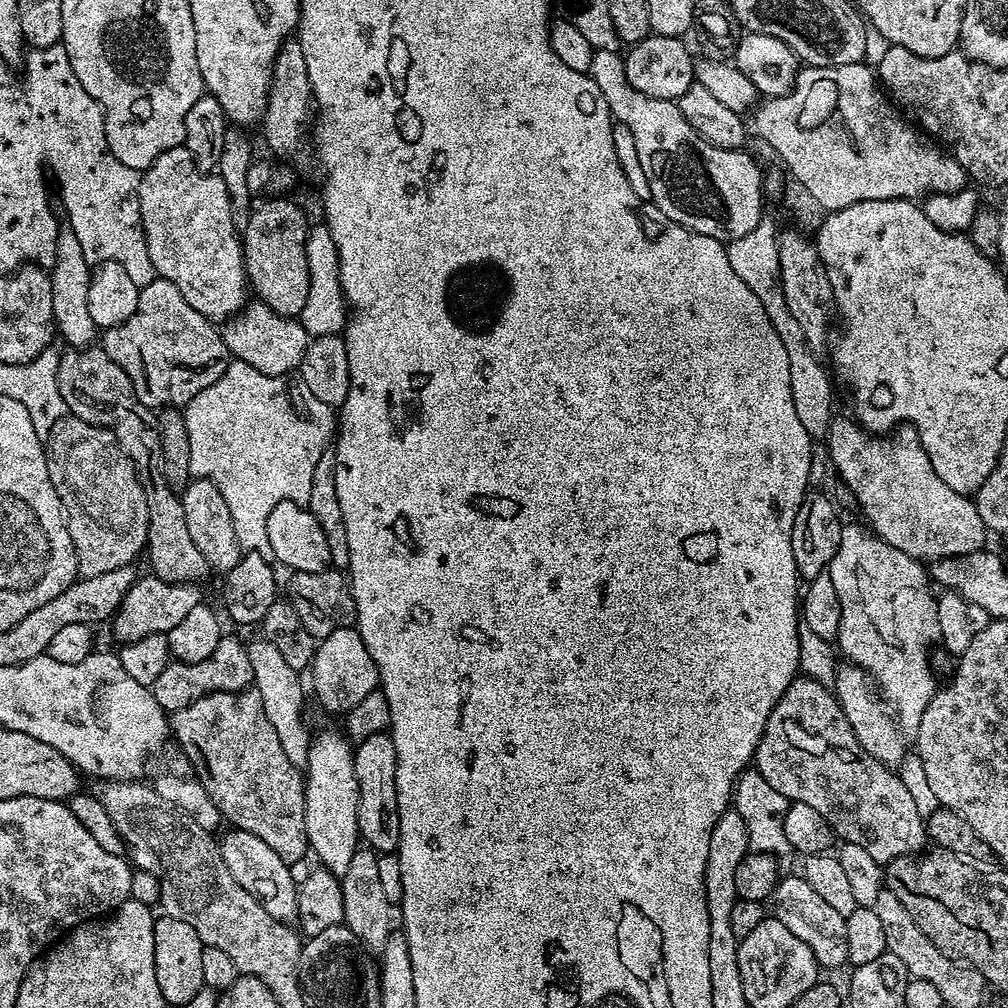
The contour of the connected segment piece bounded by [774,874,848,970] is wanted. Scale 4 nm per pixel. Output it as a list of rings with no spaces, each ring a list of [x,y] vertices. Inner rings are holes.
[[[785,875],[777,883],[774,893],[776,900],[775,919],[786,926],[786,930],[798,934],[810,950],[814,950],[814,958],[820,963],[821,969],[845,967],[848,964],[848,951],[846,950],[846,918],[832,909],[819,894],[810,887],[810,882],[804,880],[803,875]]]

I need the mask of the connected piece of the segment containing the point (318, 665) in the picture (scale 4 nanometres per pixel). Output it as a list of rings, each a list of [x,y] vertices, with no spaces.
[[[352,626],[334,630],[317,643],[316,653],[310,665],[311,672],[311,695],[312,692],[316,695],[317,702],[326,711],[337,714],[343,714],[358,706],[358,702],[362,702],[366,694],[377,691],[380,682],[378,668],[374,666],[374,658],[370,658],[370,650],[366,650],[366,642],[362,642],[359,631]]]

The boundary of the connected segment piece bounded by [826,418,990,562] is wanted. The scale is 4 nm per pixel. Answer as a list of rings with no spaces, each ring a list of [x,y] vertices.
[[[848,420],[831,421],[826,435],[828,458],[835,474],[853,491],[871,531],[902,554],[921,562],[966,555],[985,547],[984,539],[989,539],[990,533],[984,527],[982,514],[978,514],[975,499],[950,490],[938,478],[915,428],[901,425],[887,436],[865,432]]]

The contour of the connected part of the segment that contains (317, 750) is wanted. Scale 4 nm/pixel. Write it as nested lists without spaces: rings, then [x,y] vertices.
[[[339,731],[337,732],[320,732],[312,736],[304,776],[304,809],[311,855],[333,875],[341,877],[350,866],[350,858],[354,858],[360,831],[358,830],[358,778],[354,778],[352,761],[354,748]]]

